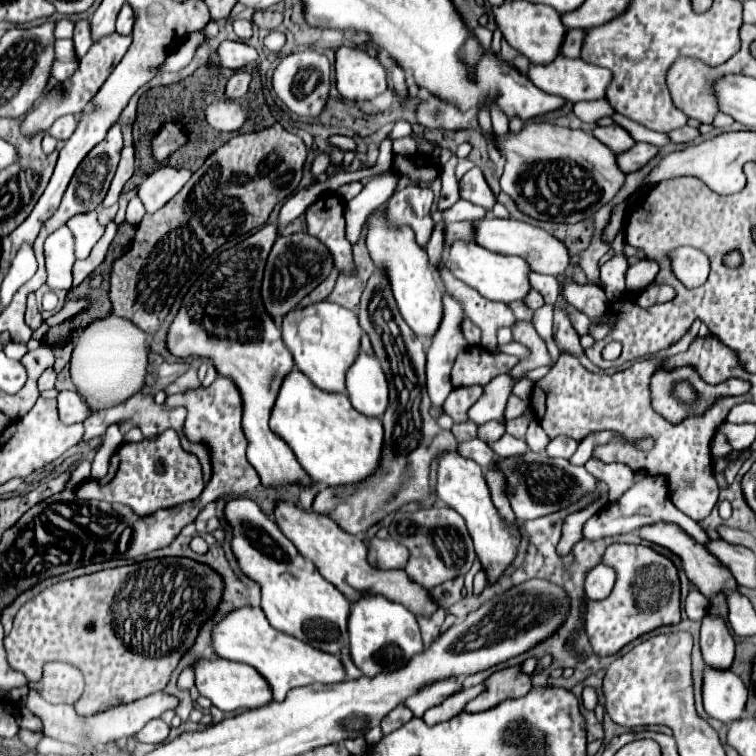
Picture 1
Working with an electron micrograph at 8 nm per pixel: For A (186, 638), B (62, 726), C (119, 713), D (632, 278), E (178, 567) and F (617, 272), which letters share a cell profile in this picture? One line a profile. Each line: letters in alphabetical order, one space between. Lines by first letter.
A E
B C
D
F

